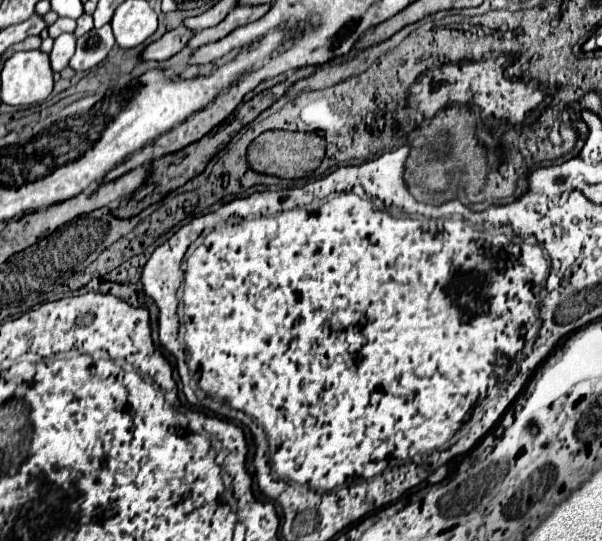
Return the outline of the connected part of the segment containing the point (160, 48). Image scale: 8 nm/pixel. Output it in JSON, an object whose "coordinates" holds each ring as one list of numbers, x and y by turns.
{"coordinates":[[177,27,169,33,165,33,159,41,151,43,145,53,143,59,155,59,155,61,165,61,169,57,173,57,175,53,179,53,183,47,187,47,189,39,195,35,195,31,187,29,187,27]]}

